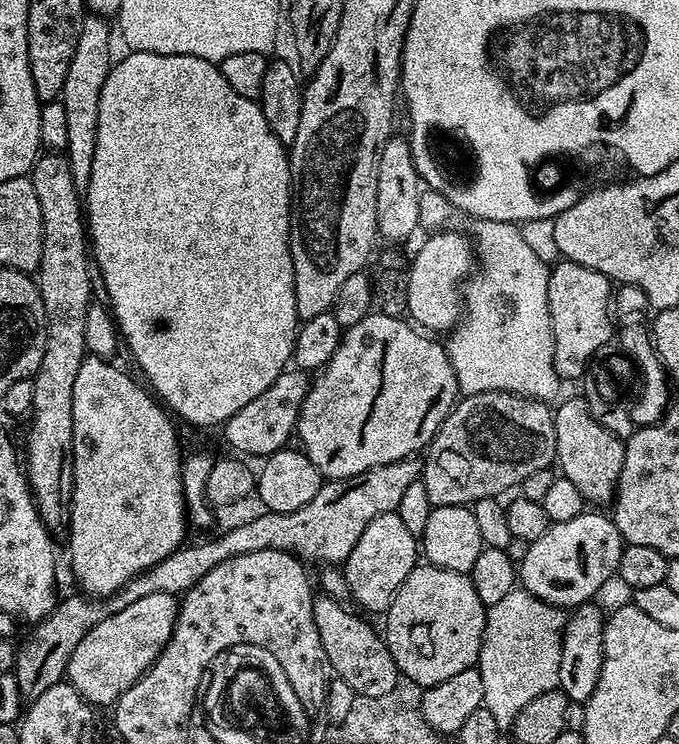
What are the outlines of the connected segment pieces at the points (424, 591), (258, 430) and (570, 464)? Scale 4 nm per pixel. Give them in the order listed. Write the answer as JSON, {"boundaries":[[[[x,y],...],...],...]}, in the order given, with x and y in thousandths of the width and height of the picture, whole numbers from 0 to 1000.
{"boundaries":[[[[614,761],[585,793],[580,809],[570,820],[568,832],[571,872],[583,897],[589,899],[591,910],[607,913],[623,926],[657,917],[657,911],[669,911],[669,906],[680,906],[680,901],[697,897],[705,888],[707,870],[713,862],[716,813],[704,804],[704,793],[698,793],[694,778],[682,769]]],[[[421,497],[415,503],[409,503],[409,508],[404,508],[404,513],[398,513],[398,519],[392,519],[392,524],[386,524],[386,530],[380,530],[380,535],[362,540],[362,546],[356,546],[356,551],[351,551],[351,556],[345,556],[337,565],[330,566],[327,571],[330,591],[343,602],[337,603],[359,616],[371,616],[365,613],[393,616],[412,606],[432,590],[436,579],[436,563],[442,560],[442,548],[448,544],[448,538],[454,532],[455,520],[455,501],[440,497]]],[[[842,532],[838,538],[828,538],[817,544],[813,556],[819,590],[817,622],[825,624],[823,638],[845,648],[851,664],[857,664],[857,669],[867,679],[900,679],[907,671],[907,655],[913,647],[920,593],[873,562],[865,536],[854,534],[853,538],[851,534]]]]}

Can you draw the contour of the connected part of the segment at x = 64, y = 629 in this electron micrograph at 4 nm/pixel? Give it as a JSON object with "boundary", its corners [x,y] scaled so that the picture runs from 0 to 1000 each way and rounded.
{"boundary":[[[602,616],[568,626],[551,626],[533,637],[521,637],[508,645],[483,645],[473,649],[468,664],[462,664],[462,669],[457,669],[457,675],[451,675],[451,680],[445,680],[437,688],[390,687],[389,694],[377,694],[373,699],[359,699],[355,704],[333,711],[325,720],[318,720],[314,726],[306,726],[297,731],[280,733],[281,730],[278,730],[270,733],[250,743],[239,755],[230,757],[228,761],[199,774],[197,778],[193,778],[191,782],[183,785],[161,801],[133,802],[127,798],[110,798],[112,801],[103,801],[97,805],[93,802],[78,817],[77,824],[49,843],[53,845],[31,863],[29,871],[27,866],[22,872],[21,907],[27,917],[31,942],[54,941],[66,927],[74,927],[74,922],[87,919],[96,913],[100,887],[109,879],[109,868],[115,868],[115,863],[121,863],[121,858],[127,858],[127,852],[133,847],[138,847],[138,841],[144,841],[144,836],[162,831],[162,825],[174,825],[174,820],[186,820],[186,815],[203,809],[206,804],[215,804],[219,798],[270,800],[284,790],[293,780],[303,777],[303,772],[309,772],[309,766],[315,766],[315,761],[321,761],[339,750],[351,750],[351,745],[374,745],[374,739],[402,737],[404,739],[434,743],[448,755],[473,753],[470,757],[477,761],[505,759],[515,745],[515,739],[521,739],[521,728],[527,728],[527,723],[533,723],[533,712],[539,712],[539,707],[545,707],[545,702],[551,696],[557,696],[570,688],[582,688],[586,673],[591,672],[595,661],[604,655],[604,648],[620,644],[620,640],[620,620],[613,616]]]}

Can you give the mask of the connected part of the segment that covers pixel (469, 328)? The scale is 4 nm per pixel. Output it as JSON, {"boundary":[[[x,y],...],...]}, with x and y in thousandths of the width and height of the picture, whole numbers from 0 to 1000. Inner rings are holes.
{"boundary":[[[701,296],[697,302],[694,316],[704,359],[682,383],[680,429],[657,457],[663,492],[677,526],[683,532],[705,527],[761,527],[785,538],[817,539],[828,512],[816,497],[816,449],[807,410],[809,356],[800,355],[792,341],[781,336],[761,302],[726,296]]]}

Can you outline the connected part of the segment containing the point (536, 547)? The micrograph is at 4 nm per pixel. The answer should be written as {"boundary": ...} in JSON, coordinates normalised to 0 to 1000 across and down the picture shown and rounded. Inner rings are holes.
{"boundary":[[[862,685],[857,691],[851,691],[851,696],[839,696],[839,702],[822,702],[820,704],[809,703],[804,718],[798,718],[798,723],[782,727],[782,730],[779,730],[776,735],[773,735],[778,738],[773,739],[772,749],[764,749],[764,789],[770,792],[770,794],[779,796],[779,798],[782,798],[782,801],[785,801],[786,804],[792,804],[794,806],[797,806],[798,809],[804,809],[806,812],[813,812],[814,815],[826,820],[841,820],[851,816],[854,812],[867,810],[867,808],[870,808],[873,802],[876,802],[872,800],[875,800],[876,796],[881,794],[882,790],[894,782],[895,774],[906,776],[909,773],[907,762],[910,761],[910,755],[913,754],[916,739],[922,735],[918,723],[913,720],[913,714],[910,712],[906,698],[903,698],[900,692],[888,694],[888,691],[884,688],[888,687]]]}

